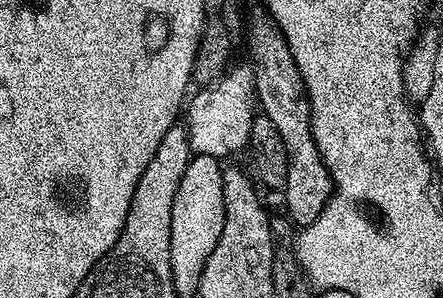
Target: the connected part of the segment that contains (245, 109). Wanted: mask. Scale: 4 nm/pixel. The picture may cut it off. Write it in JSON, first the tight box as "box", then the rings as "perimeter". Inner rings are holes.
{"box":[184,65,256,159],"perimeter":[[[246,65],[229,68],[219,79],[201,89],[189,98],[184,111],[184,126],[189,133],[191,152],[194,155],[225,159],[241,148],[243,150],[249,144],[251,121],[256,114],[252,109],[255,94],[253,70]]]}

